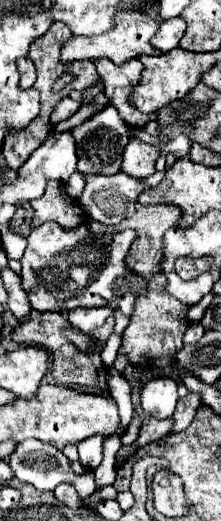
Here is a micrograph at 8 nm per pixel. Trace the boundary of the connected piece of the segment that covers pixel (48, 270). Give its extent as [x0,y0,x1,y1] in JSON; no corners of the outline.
[20,221,146,315]

